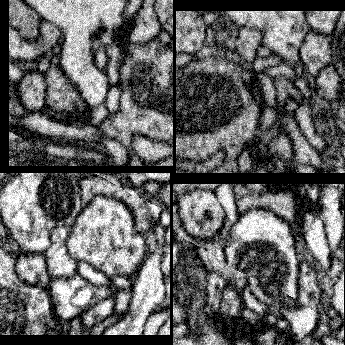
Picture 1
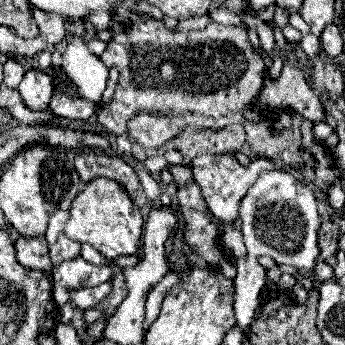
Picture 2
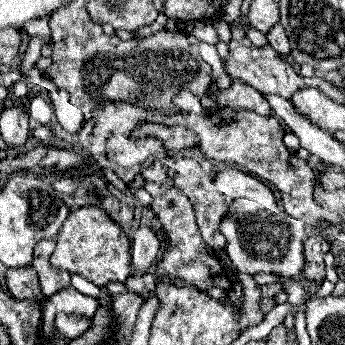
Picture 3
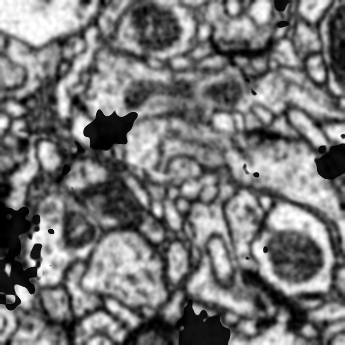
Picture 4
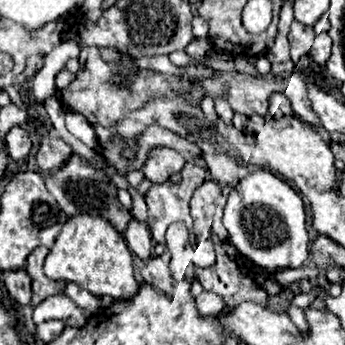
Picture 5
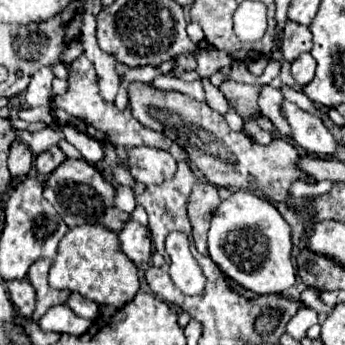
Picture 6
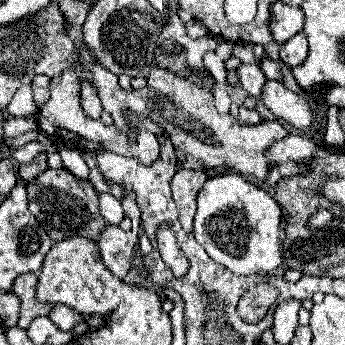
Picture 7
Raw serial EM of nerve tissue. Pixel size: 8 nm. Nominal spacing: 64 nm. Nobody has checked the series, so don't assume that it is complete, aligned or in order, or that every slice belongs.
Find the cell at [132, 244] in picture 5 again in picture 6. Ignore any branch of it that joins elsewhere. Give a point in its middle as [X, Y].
[136, 240]

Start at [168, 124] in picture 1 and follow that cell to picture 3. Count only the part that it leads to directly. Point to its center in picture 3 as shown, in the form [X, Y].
[95, 67]

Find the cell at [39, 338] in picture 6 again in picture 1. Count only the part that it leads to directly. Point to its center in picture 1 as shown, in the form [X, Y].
[100, 312]

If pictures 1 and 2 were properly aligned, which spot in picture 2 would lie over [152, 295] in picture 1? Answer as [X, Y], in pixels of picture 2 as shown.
[155, 273]

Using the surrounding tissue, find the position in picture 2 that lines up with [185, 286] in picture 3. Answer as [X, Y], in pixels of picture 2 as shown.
[194, 266]

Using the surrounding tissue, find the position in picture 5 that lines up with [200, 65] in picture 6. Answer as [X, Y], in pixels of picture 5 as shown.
[204, 60]

